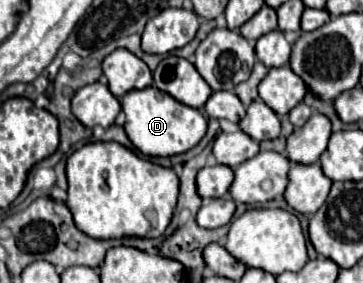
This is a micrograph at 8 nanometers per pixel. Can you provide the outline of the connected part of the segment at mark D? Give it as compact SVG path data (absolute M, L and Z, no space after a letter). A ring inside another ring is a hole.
M155 86L143 90L131 90L121 98L121 108L127 116L125 132L133 146L145 156L175 156L191 150L207 132L207 118L173 96L157 90Z

